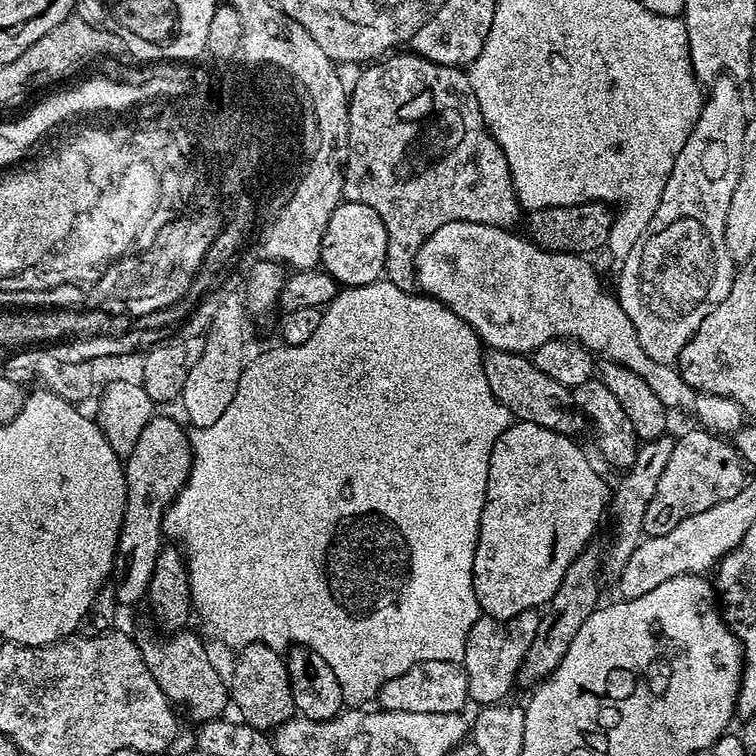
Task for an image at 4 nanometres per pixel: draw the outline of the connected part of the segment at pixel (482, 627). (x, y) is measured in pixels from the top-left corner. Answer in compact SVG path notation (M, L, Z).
M533 610L523 612L514 618L507 620L495 620L492 616L480 615L474 622L470 634L466 638L466 650L464 651L463 666L464 673L468 679L468 698L476 706L486 704L499 704L507 701L508 691L516 684L516 675L526 658L526 650L530 650L530 642L534 642L534 634L538 634L538 622L540 612Z

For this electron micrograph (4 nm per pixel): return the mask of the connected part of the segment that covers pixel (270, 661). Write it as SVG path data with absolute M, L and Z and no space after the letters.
M251 644L235 653L236 665L230 672L230 700L245 724L265 730L275 730L291 720L296 707L290 694L290 678L285 657L265 644Z

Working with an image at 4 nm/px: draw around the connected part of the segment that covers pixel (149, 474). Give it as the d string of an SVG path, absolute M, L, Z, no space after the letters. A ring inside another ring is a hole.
M156 414L138 437L133 452L126 457L124 477L128 483L128 501L124 507L124 521L120 527L120 537L116 547L115 571L120 572L120 581L115 581L116 598L121 605L136 604L148 595L150 580L158 562L158 554L162 547L162 533L164 531L164 512L168 505L176 499L176 495L184 488L188 475L192 470L192 441L189 433L172 416Z

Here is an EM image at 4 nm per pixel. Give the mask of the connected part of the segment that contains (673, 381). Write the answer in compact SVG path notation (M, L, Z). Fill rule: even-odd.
M455 220L454 222L446 222L440 224L438 230L434 230L434 234L430 234L430 238L426 238L426 242L422 242L422 246L416 255L416 283L419 289L427 295L441 300L447 308L454 314L458 314L458 318L463 320L471 326L476 335L480 337L481 341L489 349L492 350L506 350L507 352L522 352L531 354L536 351L538 346L542 346L542 342L550 342L551 340L559 340L561 338L574 338L582 346L586 346L589 352L593 354L603 354L607 359L615 361L616 364L626 366L628 370L634 370L644 382L646 386L650 386L650 390L654 390L654 394L658 394L659 400L668 407L670 410L676 408L692 408L692 412L701 420L705 429L711 430L717 434L727 433L729 430L735 430L745 423L746 417L743 410L740 408L738 402L734 402L729 396L719 396L718 394L710 394L709 392L698 392L696 389L691 388L685 380L680 376L679 367L670 364L659 364L654 362L654 358L650 358L642 350L642 346L638 342L638 334L634 330L634 322L630 322L630 318L626 314L626 310L622 310L620 301L616 299L611 291L608 292L604 289L604 284L600 281L598 273L592 269L591 259L585 258L583 255L575 252L547 252L538 244L533 244L531 239L520 236L515 236L512 230L507 227L501 226L496 222L481 222L479 220Z

